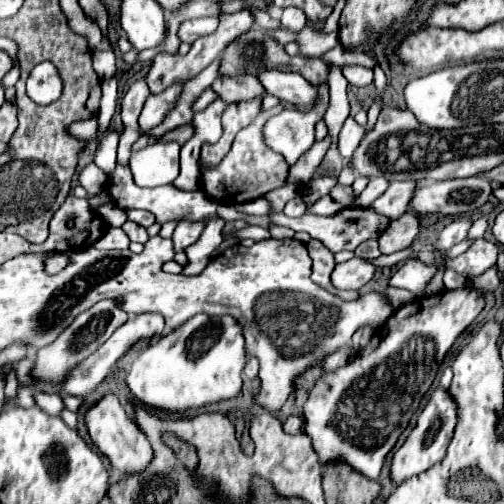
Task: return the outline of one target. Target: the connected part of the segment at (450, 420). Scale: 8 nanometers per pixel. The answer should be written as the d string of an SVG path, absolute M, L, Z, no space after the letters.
M437 387L429 397L427 407L421 411L417 425L413 427L413 431L409 433L405 443L399 447L399 451L395 451L391 457L391 471L389 471L391 483L399 485L405 477L419 475L419 473L427 471L431 465L439 463L445 457L445 451L453 437L455 423L457 423L457 405L453 403L453 399L449 397L449 393L445 389Z

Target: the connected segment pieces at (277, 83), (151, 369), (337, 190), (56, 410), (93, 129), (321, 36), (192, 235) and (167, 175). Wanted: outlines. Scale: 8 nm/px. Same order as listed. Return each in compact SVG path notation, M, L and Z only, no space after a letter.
M265 71L259 73L259 81L267 89L267 93L279 97L291 105L307 105L313 107L317 103L317 87L305 81L299 73L285 71Z
M195 315L149 345L133 361L125 381L133 399L141 401L145 407L183 413L207 403L233 399L243 385L241 371L245 361L245 339L241 325L233 317Z
M335 185L331 189L331 197L337 201L337 203L343 203L343 205L351 205L351 201L355 199L353 193L351 193L351 187L343 187L343 185Z
M41 393L41 395L37 395L37 403L49 415L59 415L65 409L63 399L59 395L55 395L55 393Z
M91 117L91 119L85 119L85 121L73 121L67 131L75 139L93 139L97 135L97 119Z
M307 25L299 33L289 33L287 29L279 29L279 31L271 31L271 35L283 45L289 41L299 41L301 55L307 55L307 57L321 57L323 53L339 45L337 33L321 33L311 25Z
M181 221L177 227L175 227L175 233L173 233L173 247L175 247L175 253L181 253L185 251L185 247L189 247L191 243L195 243L201 235L205 223L203 221L185 223Z
M157 143L133 151L129 167L135 183L141 187L173 183L179 175L179 151L179 143Z

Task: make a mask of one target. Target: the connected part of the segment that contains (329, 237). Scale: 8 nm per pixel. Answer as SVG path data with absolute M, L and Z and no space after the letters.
M357 207L357 209L343 209L343 211L339 211L339 213L331 215L331 217L319 217L319 215L309 215L309 213L305 213L305 215L297 217L297 219L291 219L291 217L287 217L285 213L275 213L275 215L271 215L271 225L289 227L289 229L293 229L293 231L307 231L313 239L321 241L321 243L323 243L327 249L331 249L333 253L343 251L343 249L355 251L355 247L357 247L359 243L363 243L363 241L367 241L367 239L377 239L379 233L387 227L387 223L389 223L387 217L377 215L377 213L371 211L371 209L359 209L359 207Z

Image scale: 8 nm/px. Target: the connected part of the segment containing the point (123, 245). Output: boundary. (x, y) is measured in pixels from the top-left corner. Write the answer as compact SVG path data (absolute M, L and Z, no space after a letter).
M109 227L97 241L97 249L127 249L129 247L129 237L123 233L121 227Z

